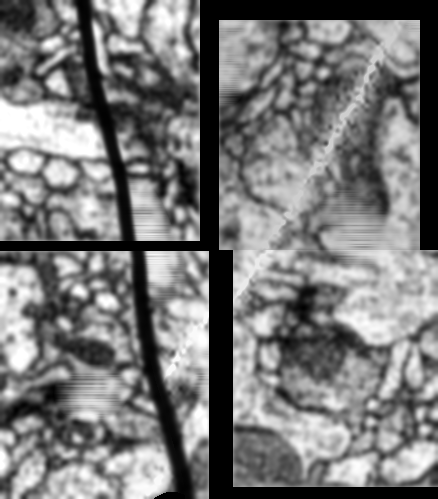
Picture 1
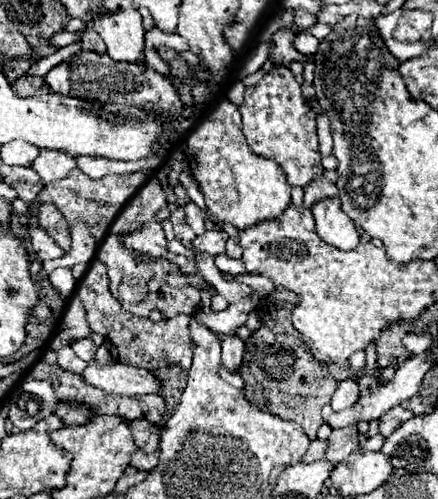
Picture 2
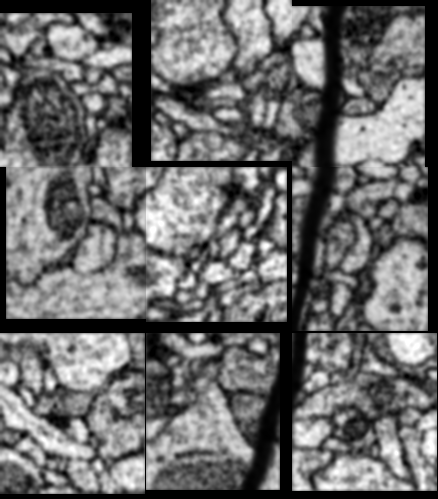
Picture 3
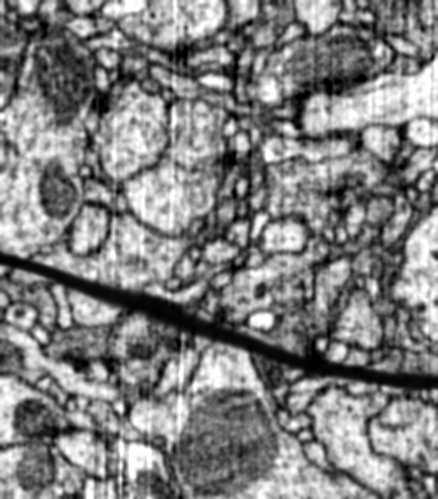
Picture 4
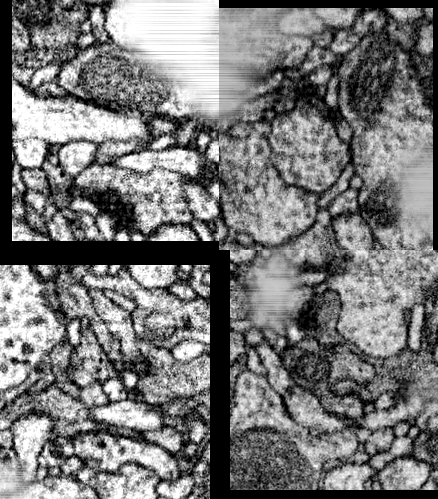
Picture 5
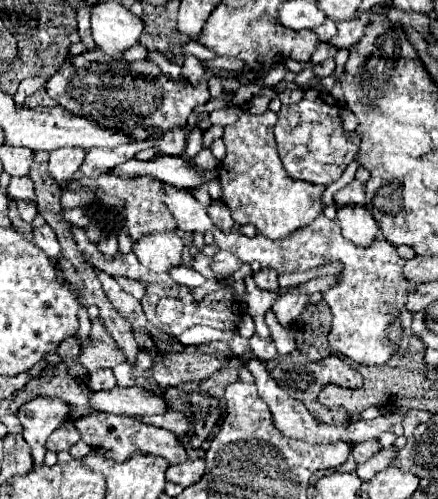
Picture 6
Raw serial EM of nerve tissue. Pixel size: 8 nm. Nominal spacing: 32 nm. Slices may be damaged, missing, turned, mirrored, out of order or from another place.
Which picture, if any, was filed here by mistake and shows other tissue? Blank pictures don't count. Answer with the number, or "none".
none

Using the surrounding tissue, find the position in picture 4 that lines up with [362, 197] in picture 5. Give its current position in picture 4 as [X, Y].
[79, 186]

